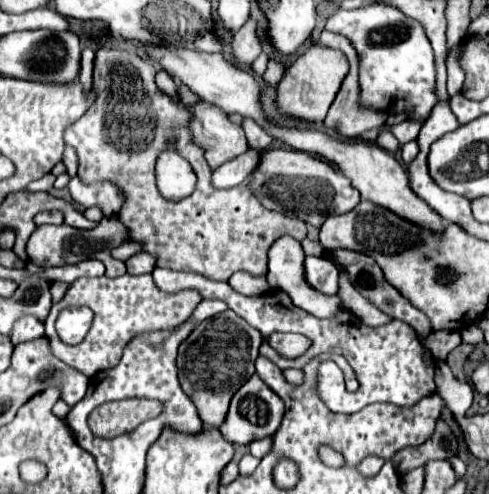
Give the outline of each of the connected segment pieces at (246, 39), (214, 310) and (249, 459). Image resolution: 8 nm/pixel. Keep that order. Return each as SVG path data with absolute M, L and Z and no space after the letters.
M248 19L242 29L234 33L234 55L242 65L252 65L252 61L262 51L262 39L258 35L258 23L254 19Z
M202 300L197 305L190 319L194 319L194 321L198 321L198 323L200 323L200 321L204 321L204 319L208 319L208 317L214 317L226 309L227 304L223 301Z
M252 455L242 457L242 461L240 461L240 475L250 475L250 473L254 473L258 465L260 465L260 459L256 459L256 457L252 457Z

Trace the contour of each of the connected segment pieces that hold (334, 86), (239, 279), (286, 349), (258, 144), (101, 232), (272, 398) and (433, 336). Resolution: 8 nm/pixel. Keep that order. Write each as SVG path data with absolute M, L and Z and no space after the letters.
M312 43L312 47L306 49L302 55L298 55L296 61L286 69L284 77L278 83L276 103L280 105L280 109L286 115L294 115L304 121L320 123L320 121L324 121L328 107L332 105L348 69L350 69L350 65L342 51L330 49L330 47L320 47L318 43Z
M246 271L234 273L234 275L228 279L228 283L230 283L238 293L242 293L242 295L262 295L262 293L266 295L266 293L272 291L270 285L268 285L268 281L266 281L266 277L254 277L254 275L246 273Z
M272 333L268 337L268 345L274 347L278 353L282 353L284 357L294 357L294 355L302 355L306 351L306 339L304 339L304 347L300 341L300 347L294 349L294 335L288 333Z
M245 117L242 123L246 138L250 146L259 151L266 150L273 141L273 137L268 135L262 127L256 125L252 119Z
M104 217L98 227L84 231L84 229L74 229L70 225L40 225L30 241L28 241L28 257L32 263L42 265L42 267L58 267L58 265L72 265L72 263L80 263L80 261L88 261L88 259L98 259L106 265L106 273L108 277L118 277L126 273L126 265L118 259L114 259L110 253L114 247L118 247L120 243L130 241L128 229L126 225L122 225L118 221L118 217Z
M252 375L232 397L230 401L230 409L228 409L228 415L226 415L226 421L218 427L222 437L230 443L236 443L236 445L248 445L256 439L264 439L264 437L270 437L276 433L276 429L280 427L280 421L282 421L282 415L284 415L284 403L282 399L258 377L258 375Z
M430 331L428 335L418 335L418 339L422 345L426 345L436 361L444 361L446 355L460 345L458 331Z

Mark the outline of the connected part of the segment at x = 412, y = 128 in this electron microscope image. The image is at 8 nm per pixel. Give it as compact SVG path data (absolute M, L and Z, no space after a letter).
M406 121L406 123L402 123L400 129L398 129L398 141L404 145L404 143L416 139L422 125L424 125L424 121Z

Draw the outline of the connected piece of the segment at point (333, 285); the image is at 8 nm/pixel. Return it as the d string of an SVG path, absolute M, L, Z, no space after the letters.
M306 255L304 261L304 277L312 289L318 289L326 295L338 293L338 269L326 257L310 257Z

